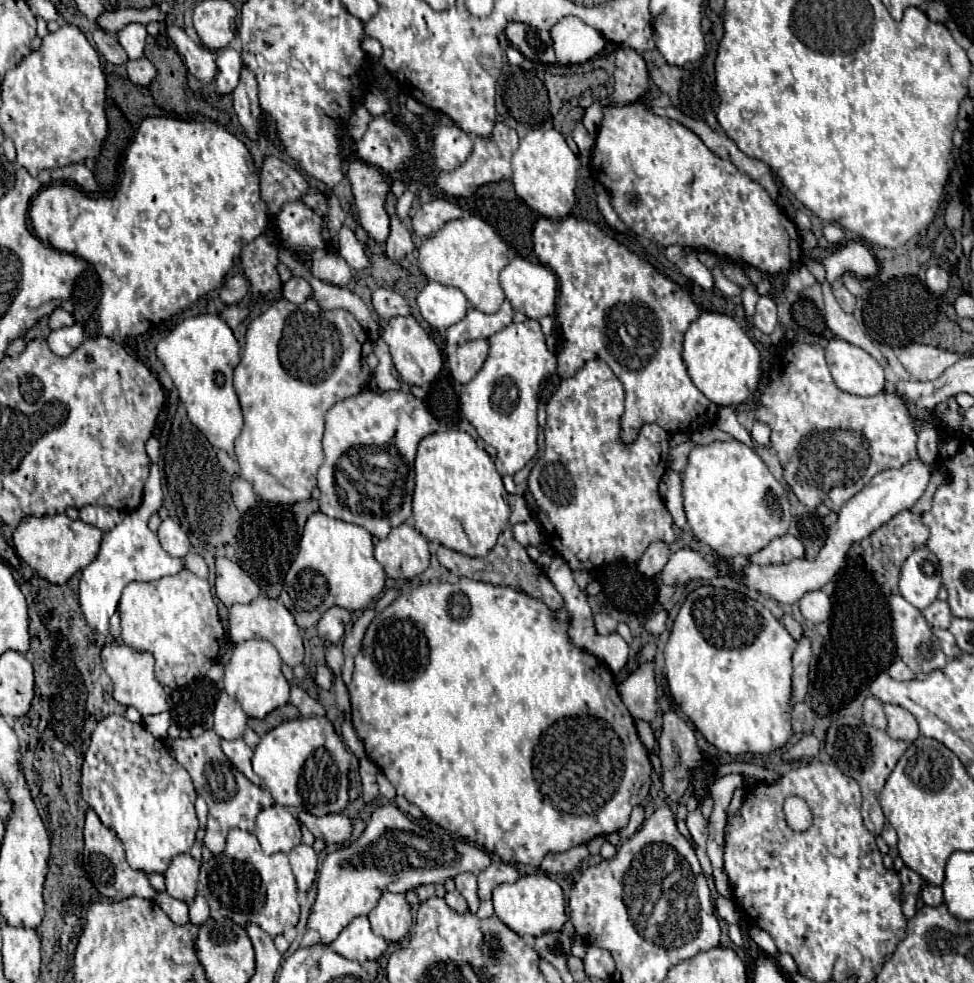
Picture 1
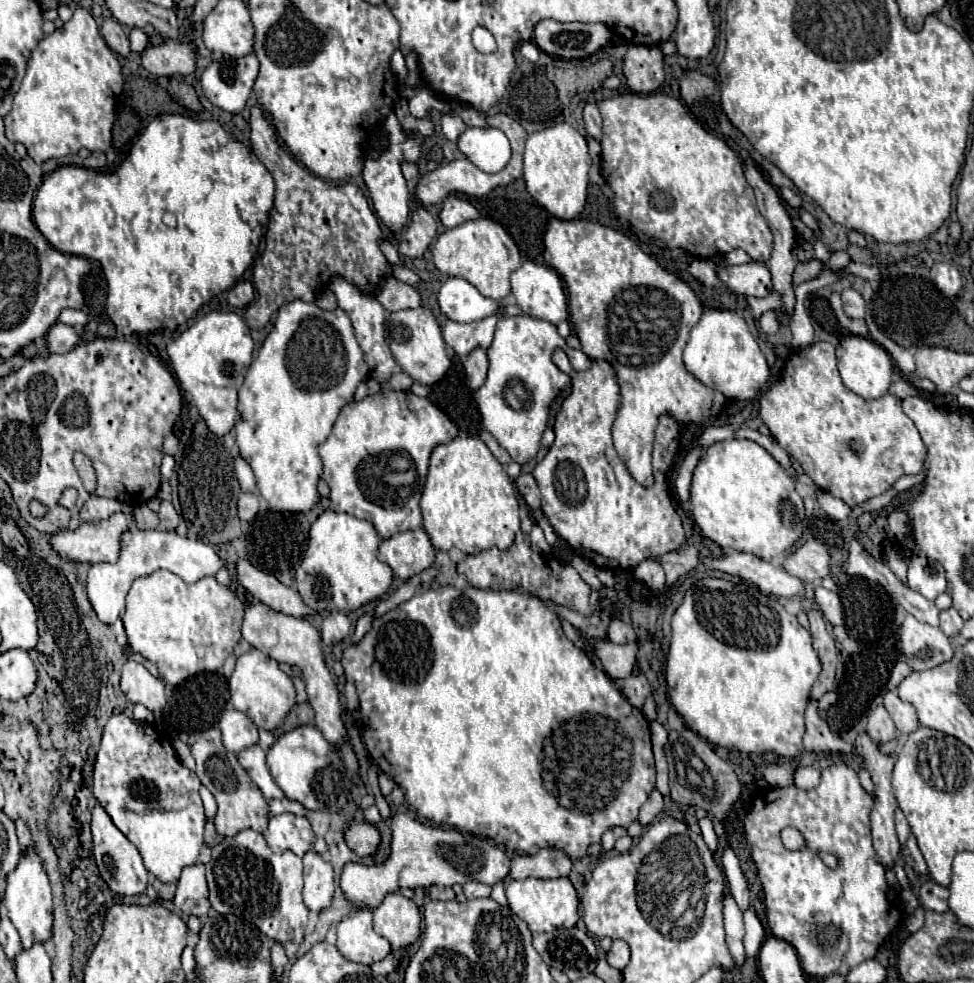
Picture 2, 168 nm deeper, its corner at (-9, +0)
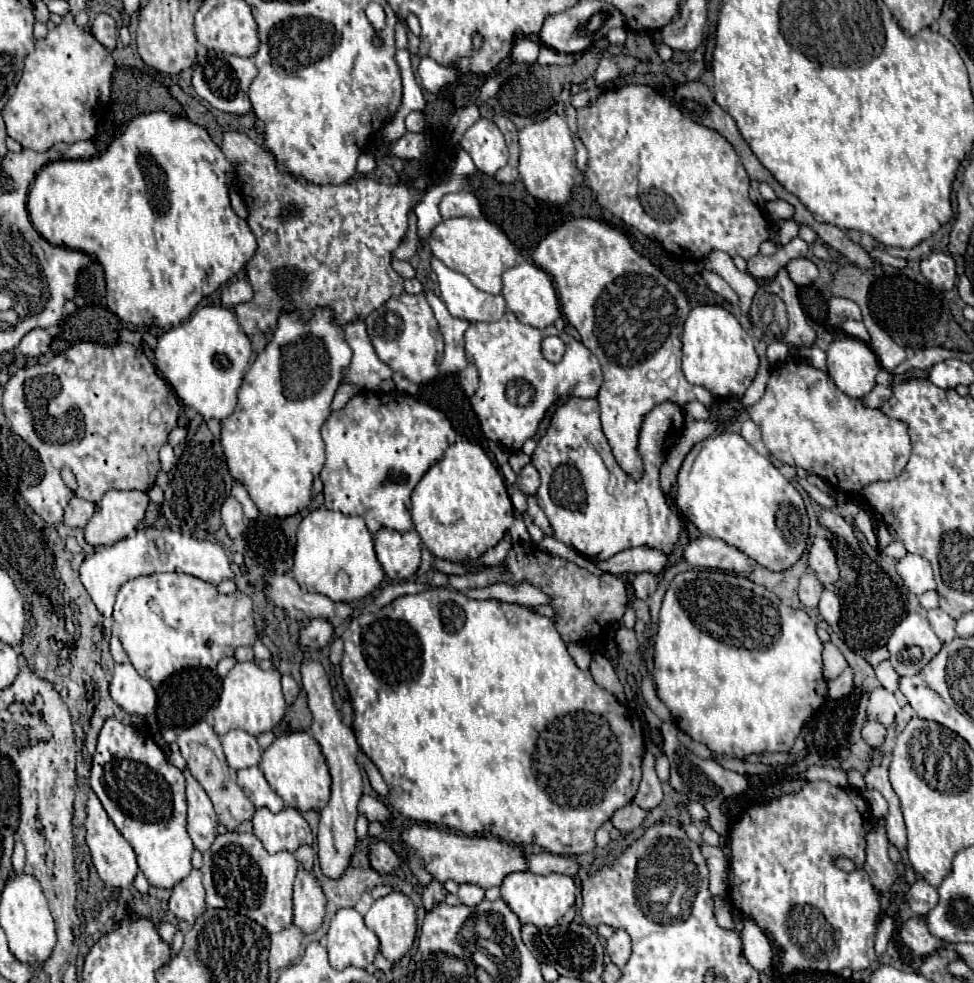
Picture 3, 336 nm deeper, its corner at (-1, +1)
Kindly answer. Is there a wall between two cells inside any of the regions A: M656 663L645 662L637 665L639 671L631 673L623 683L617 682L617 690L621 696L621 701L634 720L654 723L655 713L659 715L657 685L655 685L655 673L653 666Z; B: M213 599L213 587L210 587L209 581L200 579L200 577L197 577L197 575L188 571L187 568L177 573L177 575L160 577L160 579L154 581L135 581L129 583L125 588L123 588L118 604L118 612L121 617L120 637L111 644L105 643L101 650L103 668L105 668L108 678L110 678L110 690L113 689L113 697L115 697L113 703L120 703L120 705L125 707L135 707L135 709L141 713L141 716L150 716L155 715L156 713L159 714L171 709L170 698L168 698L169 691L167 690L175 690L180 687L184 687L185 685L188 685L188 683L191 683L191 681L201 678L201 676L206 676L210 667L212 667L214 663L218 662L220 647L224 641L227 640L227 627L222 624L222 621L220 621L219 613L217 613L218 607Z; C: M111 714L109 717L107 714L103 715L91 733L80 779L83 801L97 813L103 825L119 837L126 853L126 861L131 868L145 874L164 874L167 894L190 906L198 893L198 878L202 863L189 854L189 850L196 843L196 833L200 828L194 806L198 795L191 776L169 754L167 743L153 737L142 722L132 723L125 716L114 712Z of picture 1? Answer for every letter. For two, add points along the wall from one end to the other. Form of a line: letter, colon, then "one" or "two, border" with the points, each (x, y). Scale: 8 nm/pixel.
A: one
B: two, border (118, 640), (136, 650), (147, 652), (153, 660), (155, 678), (167, 689)
C: two, border (188, 854), (178, 854), (167, 865), (164, 874)

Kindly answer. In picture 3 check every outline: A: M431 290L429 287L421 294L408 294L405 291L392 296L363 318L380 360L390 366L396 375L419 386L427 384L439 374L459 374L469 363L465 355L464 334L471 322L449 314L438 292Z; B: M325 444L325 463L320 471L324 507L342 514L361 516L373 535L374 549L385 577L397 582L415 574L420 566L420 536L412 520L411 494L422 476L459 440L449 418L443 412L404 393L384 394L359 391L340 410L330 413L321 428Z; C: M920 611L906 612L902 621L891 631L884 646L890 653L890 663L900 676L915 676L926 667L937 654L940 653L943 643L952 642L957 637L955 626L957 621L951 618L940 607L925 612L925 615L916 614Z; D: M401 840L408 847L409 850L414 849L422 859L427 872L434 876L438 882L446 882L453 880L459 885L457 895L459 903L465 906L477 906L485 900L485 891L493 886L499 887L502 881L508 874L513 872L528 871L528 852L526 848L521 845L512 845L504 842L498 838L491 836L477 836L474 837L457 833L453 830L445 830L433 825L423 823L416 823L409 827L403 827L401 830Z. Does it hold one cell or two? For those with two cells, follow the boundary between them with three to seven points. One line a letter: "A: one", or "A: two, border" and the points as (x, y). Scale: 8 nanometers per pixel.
A: two, border (424, 292), (425, 299), (439, 326), (444, 342), (442, 358), (438, 367), (440, 373)
B: two, border (413, 529), (397, 530), (381, 527), (373, 535)
C: two, border (925, 615), (929, 626), (943, 642)
D: two, border (459, 885), (465, 882), (473, 883), (479, 885), (484, 891)

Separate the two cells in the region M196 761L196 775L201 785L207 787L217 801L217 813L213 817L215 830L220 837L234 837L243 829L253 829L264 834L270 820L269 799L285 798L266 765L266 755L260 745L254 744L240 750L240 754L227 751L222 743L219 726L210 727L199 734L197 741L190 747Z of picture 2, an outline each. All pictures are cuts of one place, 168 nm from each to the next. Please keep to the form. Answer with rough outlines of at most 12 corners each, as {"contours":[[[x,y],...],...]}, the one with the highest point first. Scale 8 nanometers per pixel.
{"contours":[[[219,726],[190,747],[195,772],[218,804],[217,835],[264,834],[268,800]],[[257,744],[240,750],[240,765],[266,800],[285,798]]]}

